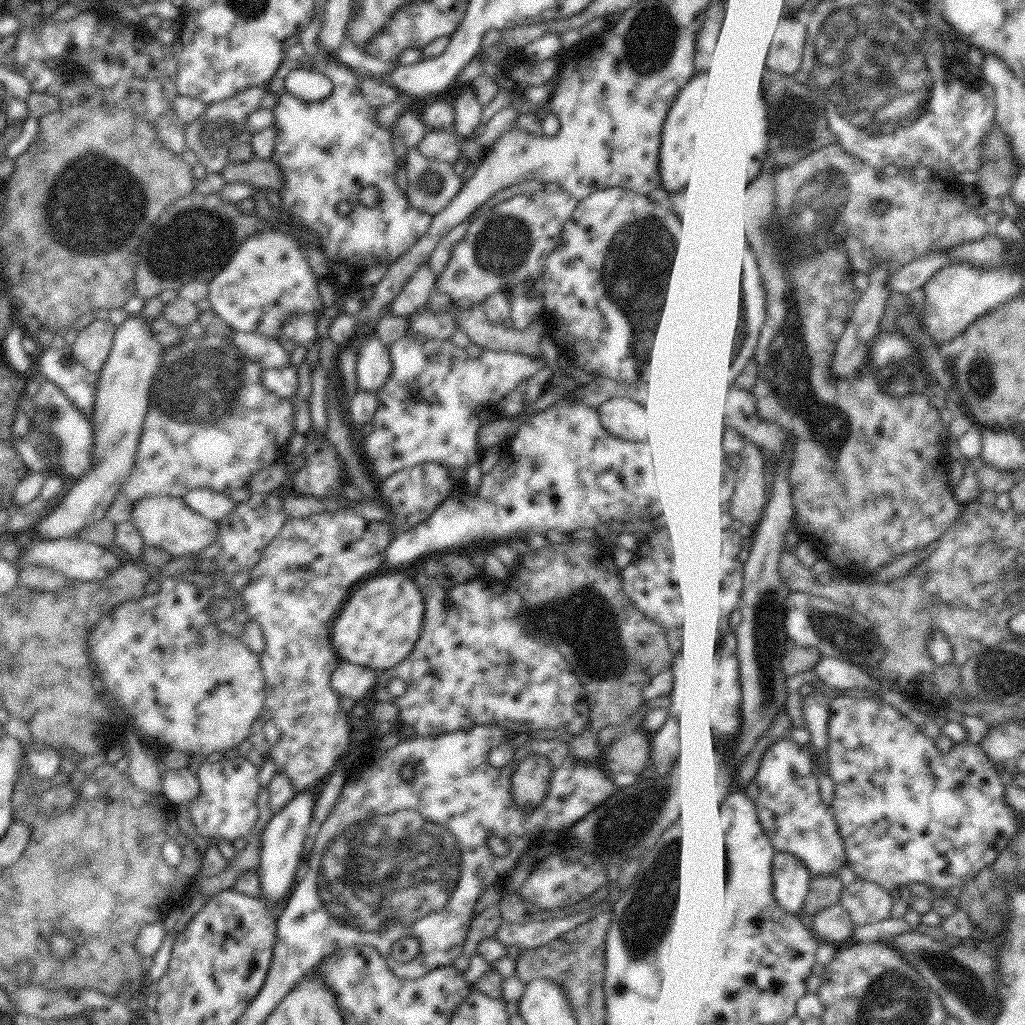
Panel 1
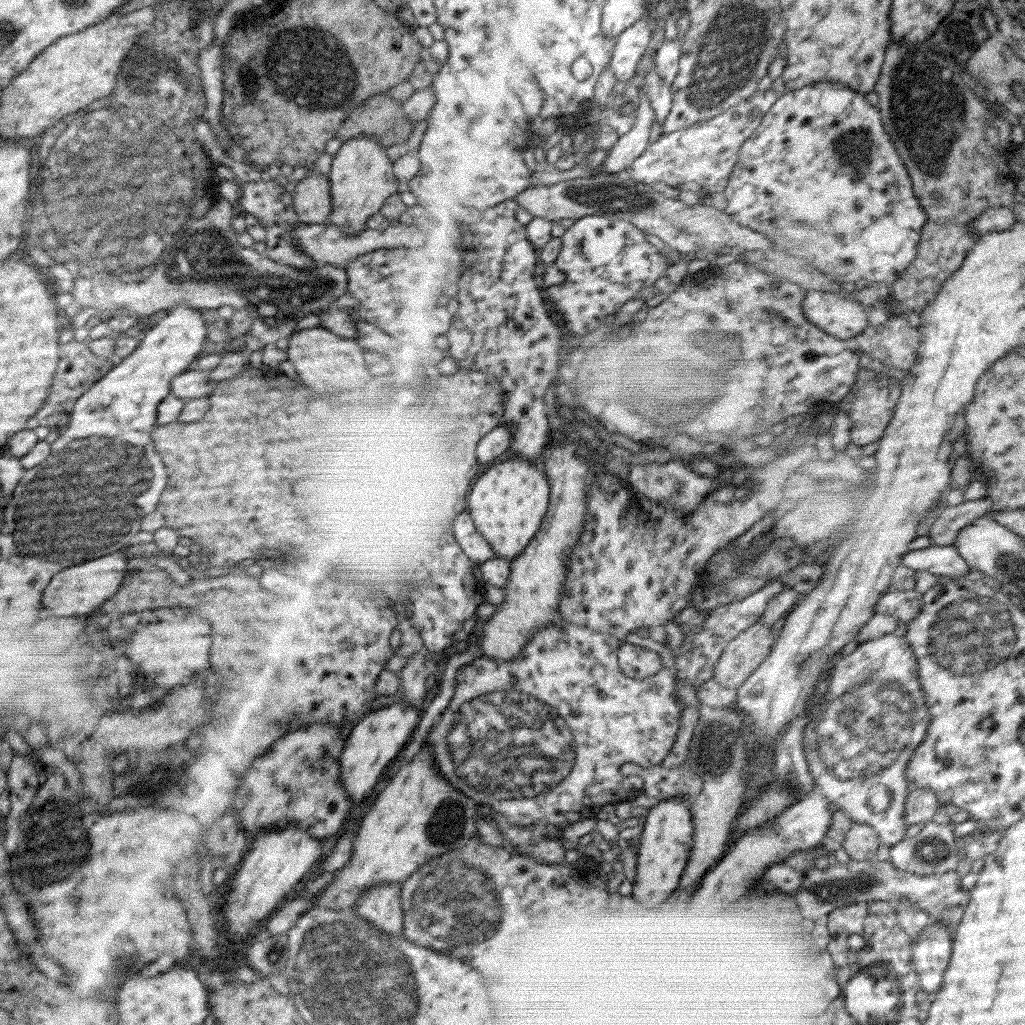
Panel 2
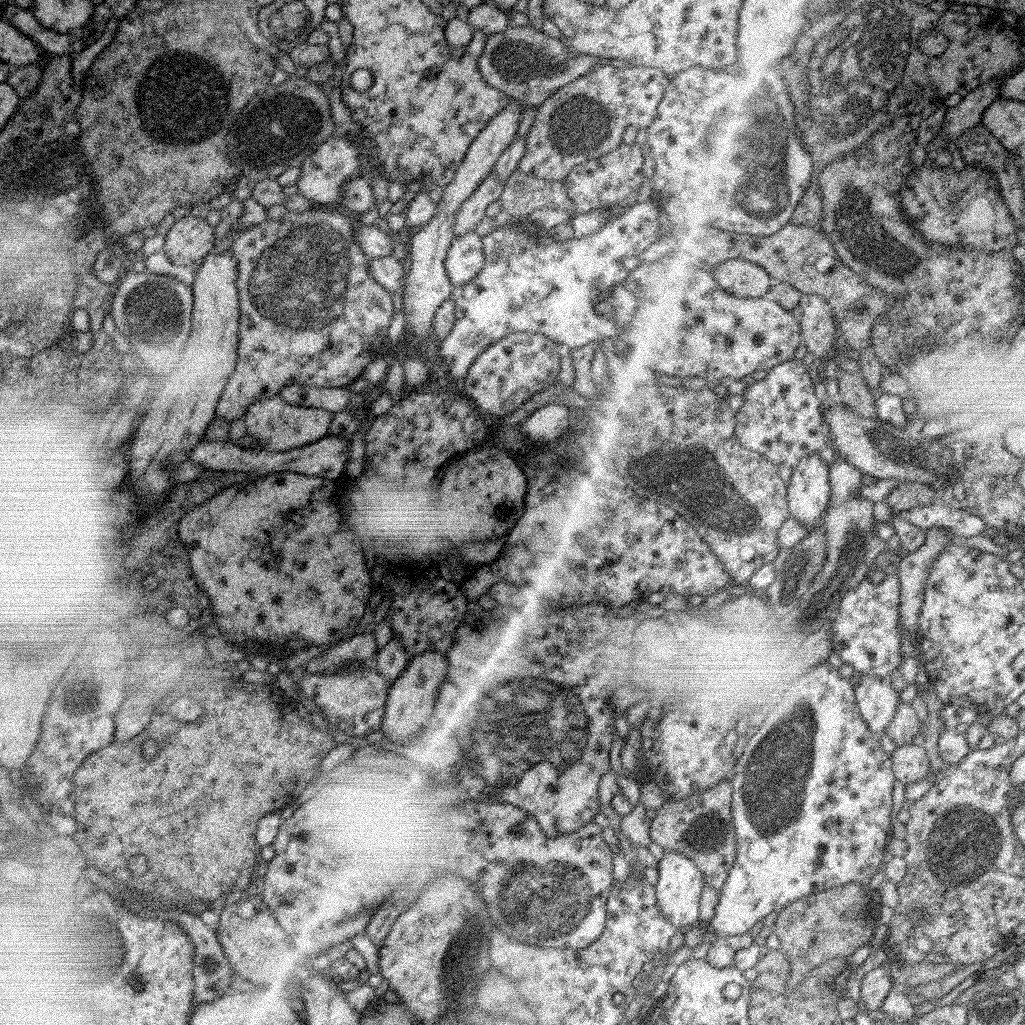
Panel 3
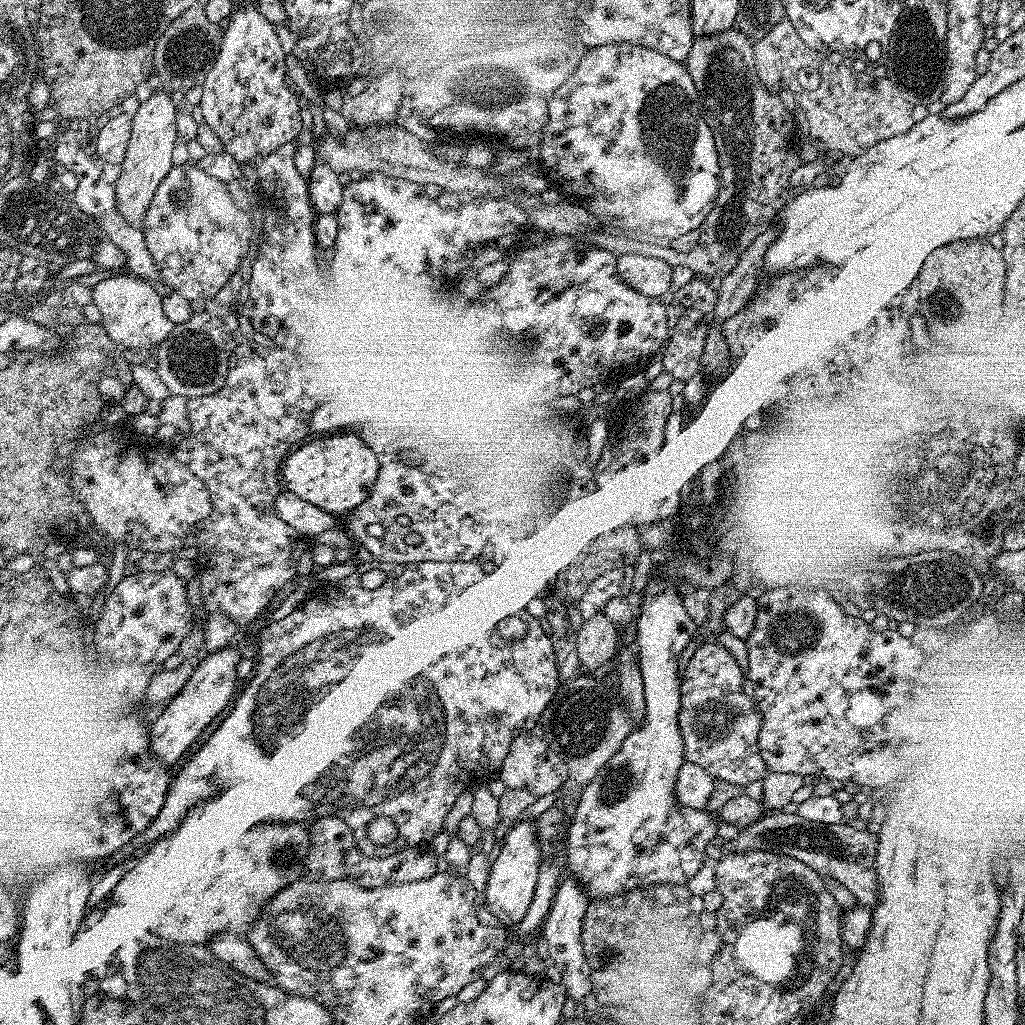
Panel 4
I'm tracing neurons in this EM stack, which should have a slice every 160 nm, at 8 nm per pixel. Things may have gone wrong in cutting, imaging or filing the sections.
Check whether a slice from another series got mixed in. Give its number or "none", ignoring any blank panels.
none

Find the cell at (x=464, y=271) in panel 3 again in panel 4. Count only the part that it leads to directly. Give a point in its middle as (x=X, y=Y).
(x=325, y=187)

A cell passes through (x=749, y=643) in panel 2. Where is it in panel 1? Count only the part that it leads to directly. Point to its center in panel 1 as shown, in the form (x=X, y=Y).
(x=630, y=754)

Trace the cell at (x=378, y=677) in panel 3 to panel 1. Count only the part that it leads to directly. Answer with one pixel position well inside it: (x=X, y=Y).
(x=180, y=787)

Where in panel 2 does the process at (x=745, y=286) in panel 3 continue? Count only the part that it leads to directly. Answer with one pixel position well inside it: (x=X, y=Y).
(x=840, y=317)

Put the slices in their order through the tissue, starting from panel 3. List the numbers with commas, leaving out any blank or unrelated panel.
3, 1, 4, 2

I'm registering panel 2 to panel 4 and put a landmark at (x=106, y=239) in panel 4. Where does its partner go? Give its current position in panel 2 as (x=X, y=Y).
(x=300, y=300)

